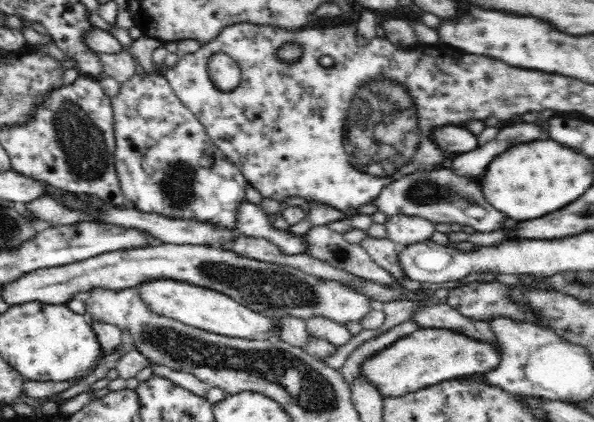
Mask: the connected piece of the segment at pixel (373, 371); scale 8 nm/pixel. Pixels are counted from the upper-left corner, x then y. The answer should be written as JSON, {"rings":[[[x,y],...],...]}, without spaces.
{"rings":[[[422,328],[404,336],[363,362],[360,375],[381,390],[383,398],[402,398],[424,387],[495,369],[501,354],[492,343],[447,328]]]}

